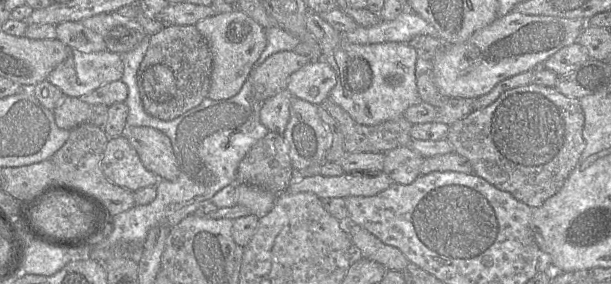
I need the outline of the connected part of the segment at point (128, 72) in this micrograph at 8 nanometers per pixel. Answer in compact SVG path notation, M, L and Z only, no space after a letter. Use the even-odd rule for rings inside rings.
M146 36L133 50L120 54L124 67L121 80L128 88L125 101L128 107L127 127L145 126L164 133L171 141L179 176L173 182L159 179L155 186L156 198L151 203L135 205L109 220L112 224L110 235L104 241L92 245L89 251L89 257L99 262L105 262L114 256L126 256L110 248L127 243L143 245L152 227L174 227L186 216L194 214L199 203L210 200L225 186L236 183L240 161L251 147L269 132L260 122L262 103L253 95L250 77L235 96L224 100L211 100L206 97L197 107L173 120L163 121L147 114L138 90L137 71L149 44L150 37Z

